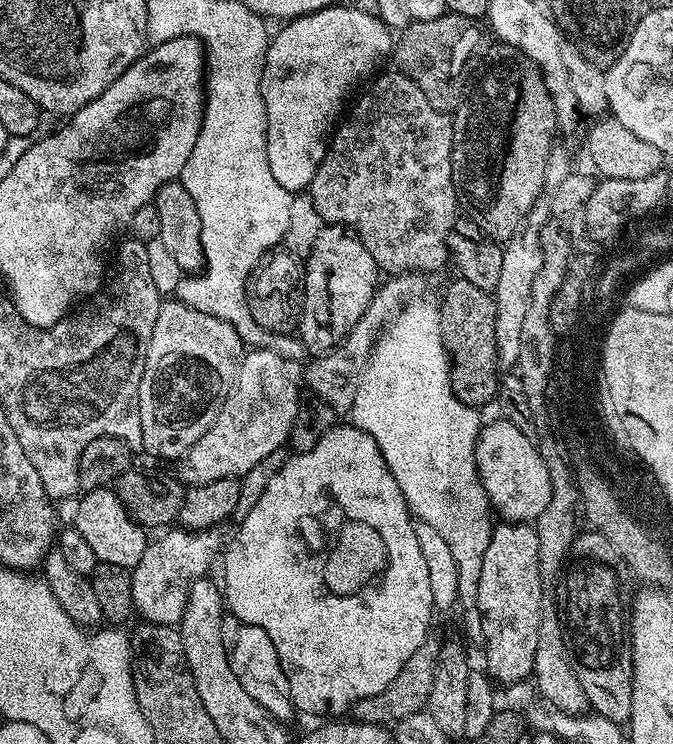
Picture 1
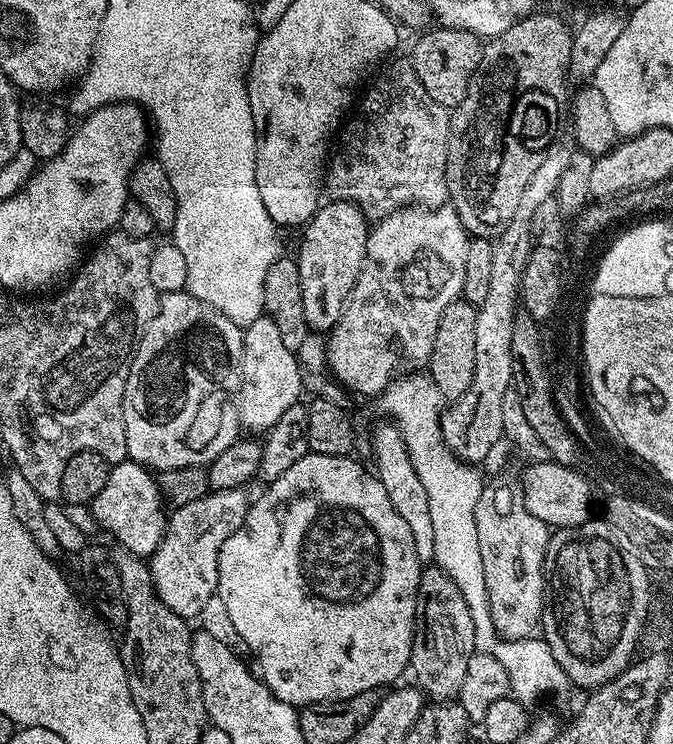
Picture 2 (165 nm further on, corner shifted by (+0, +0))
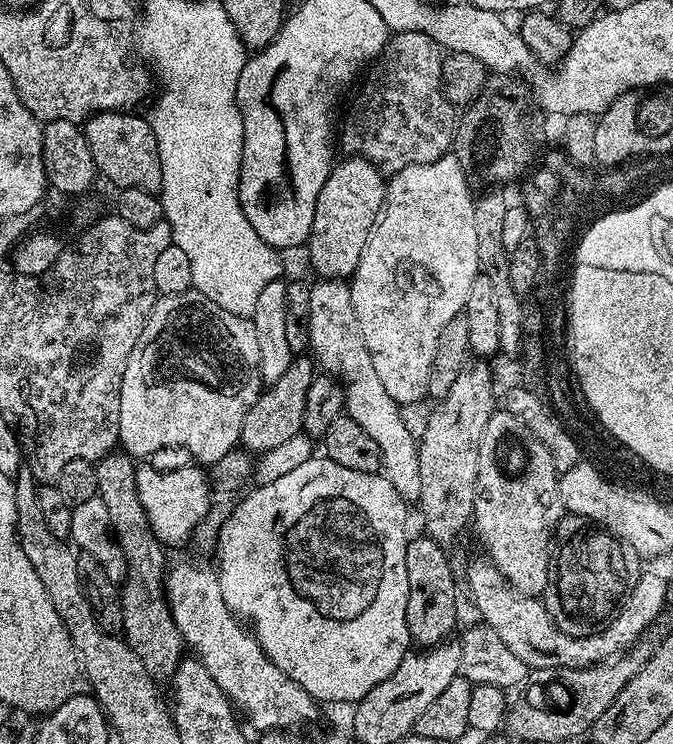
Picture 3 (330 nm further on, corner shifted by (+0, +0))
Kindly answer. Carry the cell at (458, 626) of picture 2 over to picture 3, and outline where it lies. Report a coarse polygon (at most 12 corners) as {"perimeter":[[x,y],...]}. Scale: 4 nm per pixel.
{"perimeter":[[445,545],[406,546],[406,622],[413,645],[456,628],[456,580]]}

